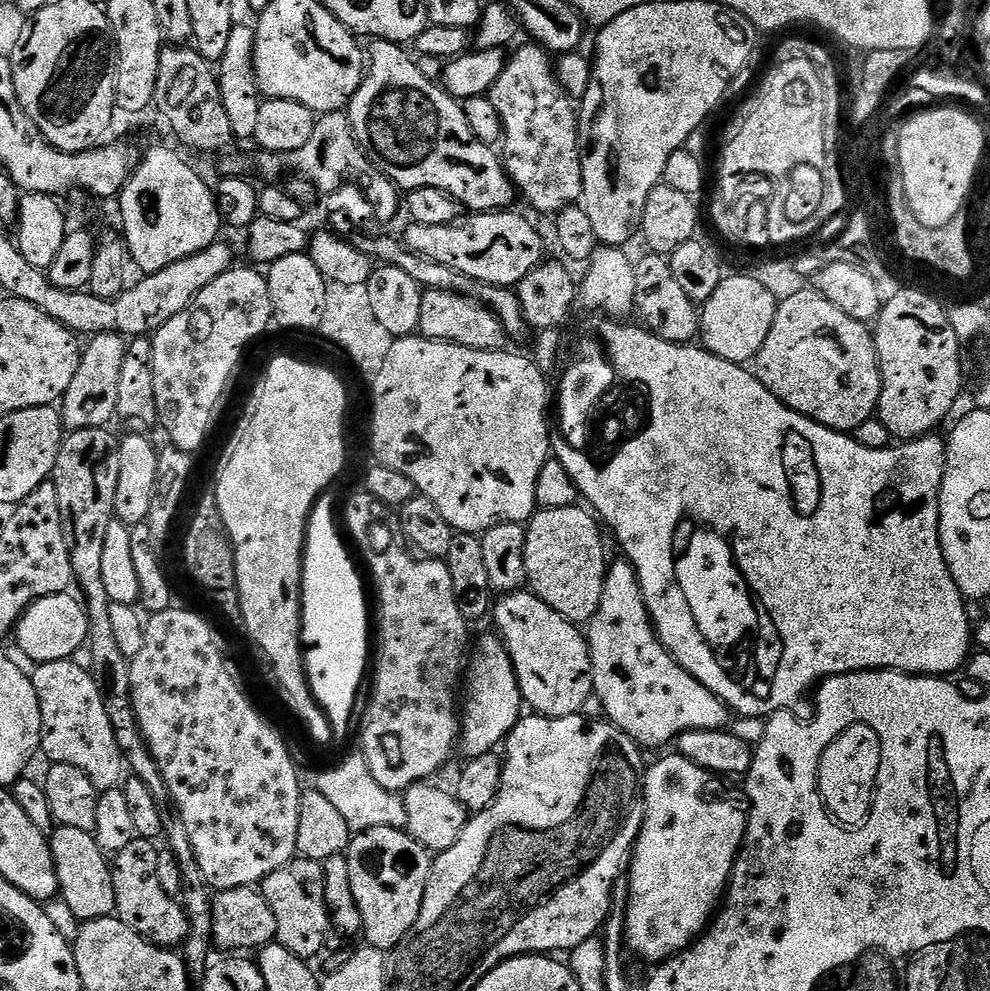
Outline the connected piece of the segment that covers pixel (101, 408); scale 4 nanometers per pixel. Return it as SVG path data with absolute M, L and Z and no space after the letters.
M103 332L91 337L87 343L80 354L78 374L74 374L70 390L66 390L64 399L58 404L63 427L68 430L108 428L111 420L117 419L118 381L122 375L122 358L126 358L128 349L125 337Z

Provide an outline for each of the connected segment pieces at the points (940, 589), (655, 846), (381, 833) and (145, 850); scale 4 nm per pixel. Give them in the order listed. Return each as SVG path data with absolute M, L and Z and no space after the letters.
M596 318L600 320L580 320L576 328L572 328L565 334L564 340L568 344L576 343L572 352L568 348L561 347L558 352L558 373L560 381L554 384L554 416L560 419L560 432L553 431L551 455L566 466L566 474L574 478L574 486L581 497L589 500L591 511L606 525L607 531L615 536L620 543L620 552L626 557L636 577L640 579L640 589L644 595L644 601L648 607L648 614L652 618L652 626L664 647L676 661L683 666L706 690L710 690L716 697L727 704L736 716L763 716L765 718L773 712L782 712L791 709L804 695L811 693L821 682L829 680L831 676L841 676L851 672L871 672L873 670L887 670L890 672L908 672L911 676L938 676L951 677L951 672L959 673L967 665L968 657L974 648L974 628L968 625L968 608L966 598L961 594L960 587L954 582L954 578L948 569L948 563L942 550L940 541L940 487L944 481L946 462L948 461L948 446L943 435L929 434L919 436L917 440L897 443L882 450L870 450L862 446L851 435L843 432L835 432L794 410L790 410L745 365L726 362L718 358L713 352L709 352L703 346L692 344L675 344L658 338L654 333L635 323L617 322L612 318Z
M679 754L671 755L666 757L665 760L658 761L653 768L651 765L644 773L644 821L640 827L640 837L636 839L636 847L630 857L632 878L628 882L628 912L626 911L627 951L629 953L633 952L636 956L641 956L644 960L656 960L655 962L671 960L673 956L685 951L707 929L731 881L732 869L736 866L736 857L739 856L740 850L744 846L744 835L748 832L749 805L741 797L740 801L734 793L720 788L721 781L713 773L698 767L694 762L687 760L685 756Z
M378 826L355 833L346 855L350 866L350 886L354 889L354 900L358 902L364 923L363 939L368 939L365 940L367 947L387 954L399 946L414 922L418 922L433 853L423 848L403 828Z
M137 838L111 861L116 899L115 915L123 924L130 926L130 930L134 930L157 948L175 949L183 945L187 937L188 918L177 897L166 894L166 890L162 890L162 882L158 882L160 851L161 849L153 841Z

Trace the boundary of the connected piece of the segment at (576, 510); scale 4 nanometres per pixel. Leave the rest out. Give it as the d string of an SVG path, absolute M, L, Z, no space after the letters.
M573 506L562 510L539 509L536 515L526 524L526 574L527 587L550 610L558 610L562 618L577 626L587 625L598 610L598 602L602 602L604 577L606 575L606 553L604 551L604 536L597 517L587 507Z

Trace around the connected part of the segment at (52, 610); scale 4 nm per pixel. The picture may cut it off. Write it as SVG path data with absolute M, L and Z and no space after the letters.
M71 591L50 594L46 598L38 598L22 614L16 623L14 637L20 652L32 659L33 665L59 660L71 660L88 643L88 611L83 603Z

